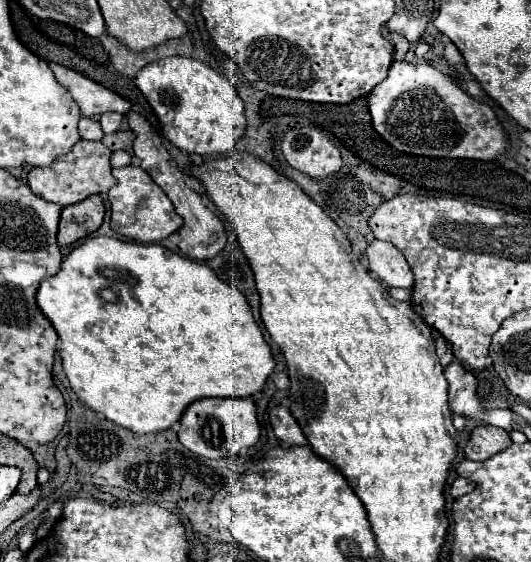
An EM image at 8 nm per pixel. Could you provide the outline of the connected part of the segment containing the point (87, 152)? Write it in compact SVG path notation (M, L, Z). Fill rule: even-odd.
M79 140L71 154L59 156L55 162L51 162L49 166L37 166L27 174L27 184L31 186L31 190L45 198L51 200L59 206L71 206L77 204L81 200L85 200L91 194L105 194L109 192L109 188L115 184L115 178L111 176L111 164L109 164L109 156L111 150L105 148L101 142L87 142L87 140Z

